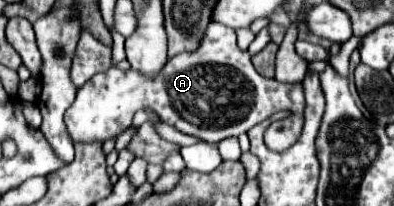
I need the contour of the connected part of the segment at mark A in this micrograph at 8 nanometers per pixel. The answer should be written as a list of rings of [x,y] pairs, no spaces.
[[[210,22],[200,48],[192,54],[184,52],[170,58],[154,80],[146,80],[134,70],[122,72],[116,66],[92,76],[90,82],[78,88],[76,100],[66,110],[64,122],[72,142],[102,144],[128,130],[134,112],[142,106],[152,108],[158,116],[162,116],[162,122],[184,134],[202,138],[206,142],[220,142],[224,138],[248,132],[252,126],[278,110],[302,112],[304,94],[302,84],[280,84],[276,80],[262,78],[254,70],[250,54],[236,46],[236,30]]]

